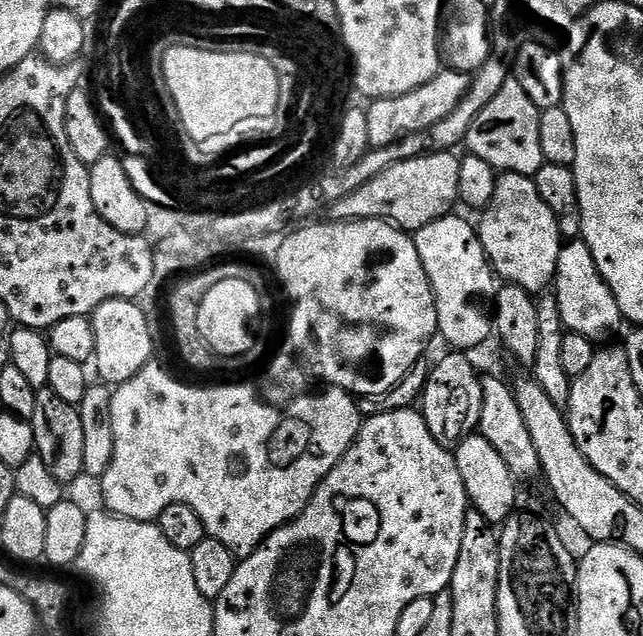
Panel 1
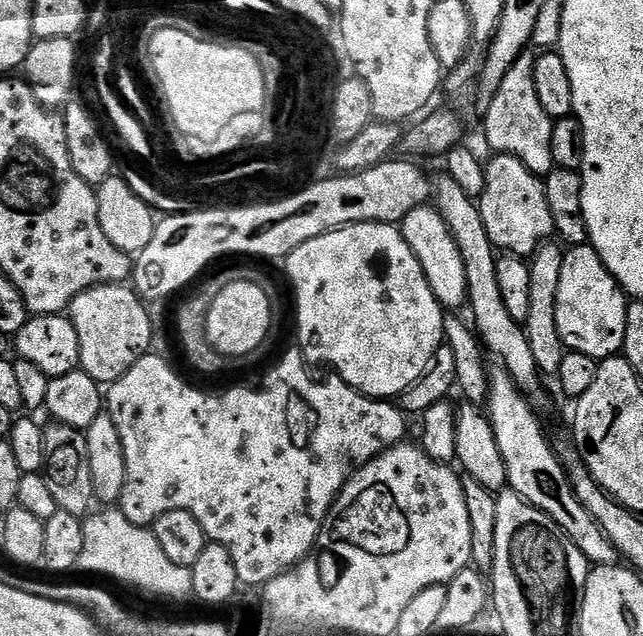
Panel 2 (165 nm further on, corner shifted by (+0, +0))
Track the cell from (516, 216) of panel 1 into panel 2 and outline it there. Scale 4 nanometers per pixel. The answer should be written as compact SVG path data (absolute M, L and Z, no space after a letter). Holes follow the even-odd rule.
M496 154L491 158L493 160L487 161L484 170L484 189L478 197L482 226L486 226L486 234L490 238L493 249L521 258L531 257L532 253L554 232L554 218L550 218L550 206L546 202L541 177L535 176L522 161L513 156Z

